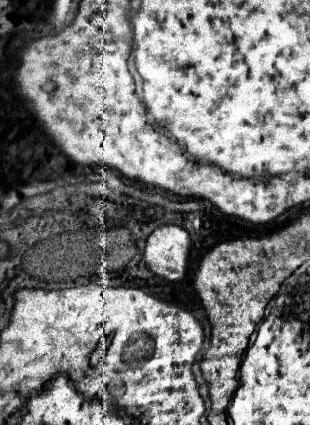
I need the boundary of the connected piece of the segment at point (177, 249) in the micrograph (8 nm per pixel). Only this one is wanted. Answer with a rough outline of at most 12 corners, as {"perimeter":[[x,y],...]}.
{"perimeter":[[158,226],[144,262],[164,280],[182,280],[190,254],[184,228]]}

